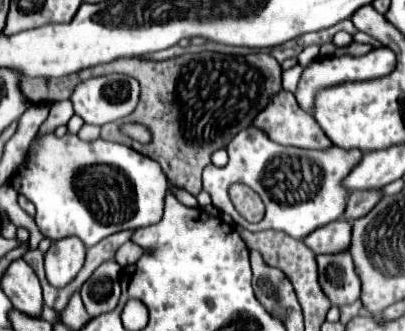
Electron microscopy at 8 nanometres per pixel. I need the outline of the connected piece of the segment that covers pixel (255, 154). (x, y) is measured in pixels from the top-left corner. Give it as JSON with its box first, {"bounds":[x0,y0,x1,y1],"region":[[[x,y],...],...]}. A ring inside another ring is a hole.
{"bounds":[203,127,361,239],"region":[[[257,127],[239,131],[225,149],[229,155],[227,165],[217,167],[209,164],[203,170],[203,190],[211,195],[213,205],[219,211],[229,213],[237,225],[249,231],[277,229],[295,239],[303,239],[313,229],[343,215],[349,193],[345,191],[345,187],[341,187],[341,183],[345,181],[345,175],[349,175],[349,171],[361,161],[361,151],[341,151],[341,147],[335,145],[325,151],[277,145],[267,139],[267,135]],[[231,183],[245,183],[263,199],[267,207],[263,221],[249,223],[235,211],[229,199]]]}

